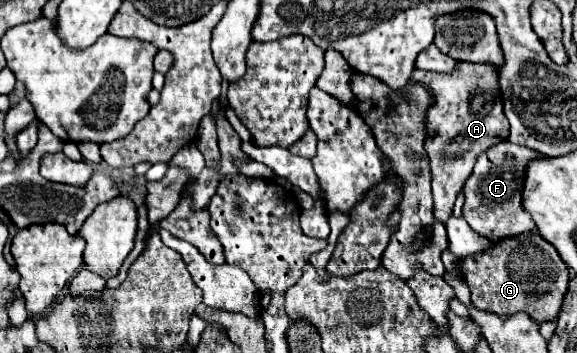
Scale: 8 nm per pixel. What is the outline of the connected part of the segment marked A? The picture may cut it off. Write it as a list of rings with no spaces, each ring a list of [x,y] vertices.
[[[460,62],[452,72],[424,72],[414,70],[412,82],[424,82],[436,94],[436,106],[428,110],[428,142],[426,152],[432,172],[434,216],[446,222],[452,214],[454,200],[470,176],[480,152],[508,138],[508,118],[504,116],[502,94],[498,84],[498,70],[492,64]]]

